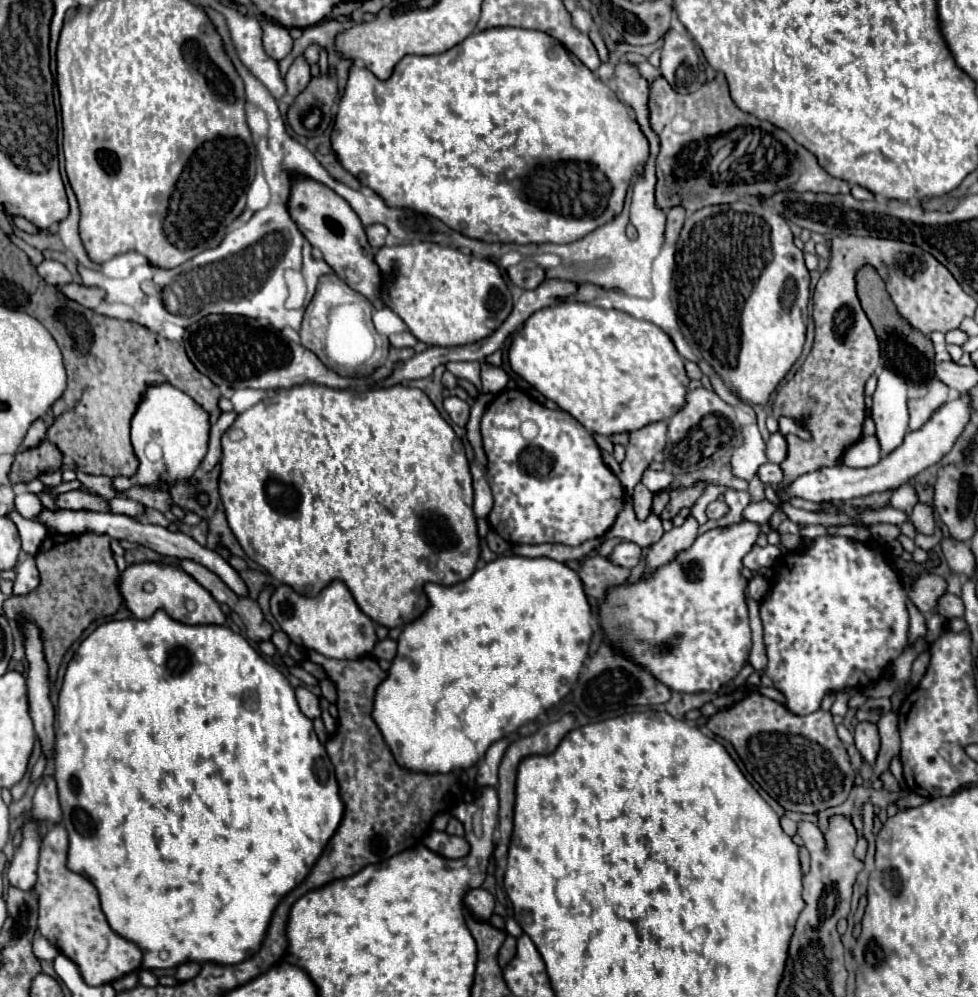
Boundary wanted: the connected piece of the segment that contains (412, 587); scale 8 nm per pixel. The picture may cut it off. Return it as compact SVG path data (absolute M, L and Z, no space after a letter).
M303 384L289 390L279 390L277 396L265 398L237 416L235 424L223 434L223 458L219 478L221 502L227 522L239 540L245 554L263 566L273 578L291 586L303 596L317 596L333 580L341 580L353 594L357 606L377 624L397 628L405 624L405 610L411 610L411 620L421 618L429 608L429 598L423 590L425 582L441 584L443 578L469 578L481 554L477 522L473 514L473 486L465 450L453 428L441 418L433 402L419 390L409 386L391 386L375 390L333 390L327 386Z

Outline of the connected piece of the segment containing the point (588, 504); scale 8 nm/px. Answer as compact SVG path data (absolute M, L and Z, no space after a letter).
M503 390L495 396L481 418L481 436L483 450L487 454L487 482L495 498L487 520L503 540L511 544L555 542L565 546L579 546L585 540L605 534L613 526L623 506L623 486L617 482L617 476L603 464L593 436L571 414L563 410L551 410L531 400L521 390Z

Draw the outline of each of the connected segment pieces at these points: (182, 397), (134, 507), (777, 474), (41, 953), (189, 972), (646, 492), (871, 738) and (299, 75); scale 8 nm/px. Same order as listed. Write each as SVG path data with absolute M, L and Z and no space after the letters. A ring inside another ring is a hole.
M171 384L149 388L131 422L131 442L141 464L135 476L115 478L113 488L123 492L131 486L153 486L157 480L191 480L201 458L207 454L209 414L187 394Z
M119 496L109 500L107 506L109 506L111 512L125 514L125 516L137 516L137 514L143 512L143 506L139 502L133 502L133 500L127 500L127 498L119 498Z
M773 462L763 464L757 474L765 484L771 484L771 486L779 486L783 482L783 470L779 464L773 464Z
M35 932L35 938L33 938L33 954L37 958L55 958L59 954L59 950L55 946L51 946L49 940L43 934Z
M187 962L187 964L181 964L179 968L177 968L177 976L179 976L179 980L189 980L189 978L193 978L197 972L199 972L199 964L195 964L195 962Z
M637 484L633 492L633 506L637 512L637 520L645 520L651 514L651 504L653 504L653 492L645 484Z
M859 722L855 728L855 746L867 764L875 764L881 746L877 726L871 722Z
M299 56L299 58L291 64L291 68L289 68L287 76L285 76L285 84L287 84L289 96L297 98L297 96L307 88L309 82L311 82L309 64L303 60L303 56Z

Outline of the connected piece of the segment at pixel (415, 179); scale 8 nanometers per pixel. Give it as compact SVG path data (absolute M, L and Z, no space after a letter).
M491 28L491 30L483 30L483 32L475 32L469 38L465 38L461 44L453 46L449 52L437 54L437 56L405 56L397 66L395 66L395 74L389 80L377 80L367 68L357 68L353 66L349 72L349 80L345 86L345 96L339 100L339 110L337 110L337 120L335 120L335 128L331 134L331 142L333 142L333 150L337 152L339 162L345 166L345 170L349 170L355 178L361 178L361 184L369 186L371 190L375 190L387 206L391 208L411 208L417 210L421 214L429 214L439 218L441 222L445 222L449 228L469 236L469 238L477 238L483 242L513 242L513 244L543 244L543 242L553 242L553 244L569 244L569 242L577 242L581 238L585 238L589 232L601 228L605 222L617 218L623 210L623 202L627 196L627 188L633 180L633 176L641 176L645 172L647 160L649 160L649 140L641 128L641 124L629 114L629 106L621 100L621 96L611 90L605 82L601 82L581 60L577 60L573 54L569 54L569 50L565 50L565 46L561 46L561 42L557 42L555 38L551 38L545 32L537 32L537 30L523 30L523 28Z

